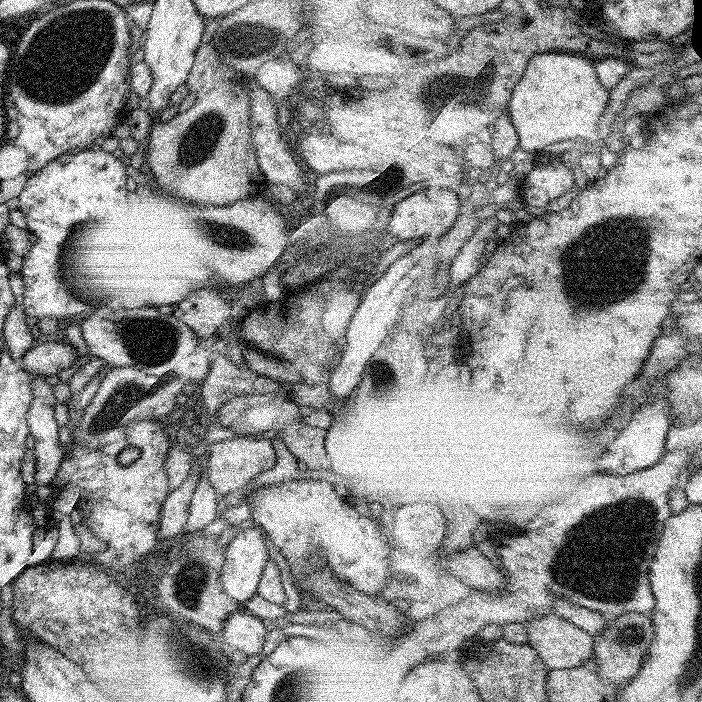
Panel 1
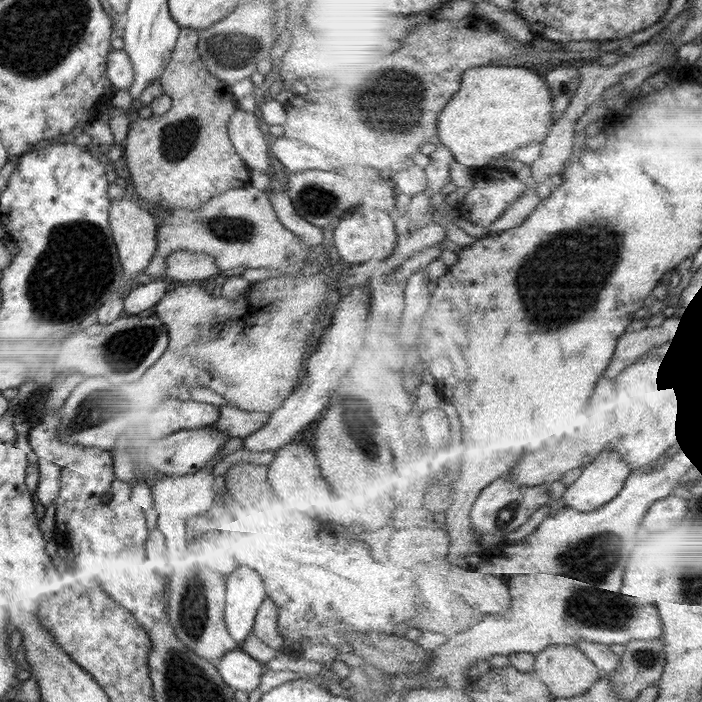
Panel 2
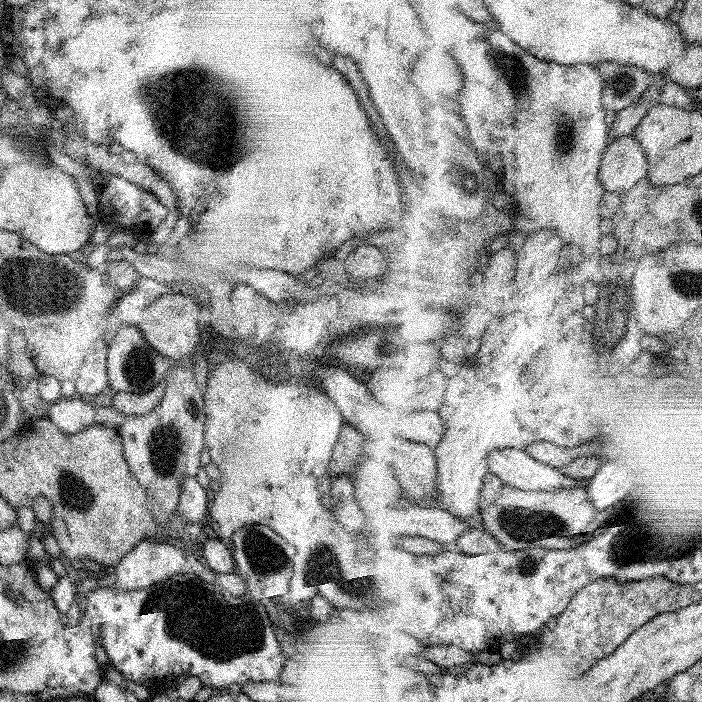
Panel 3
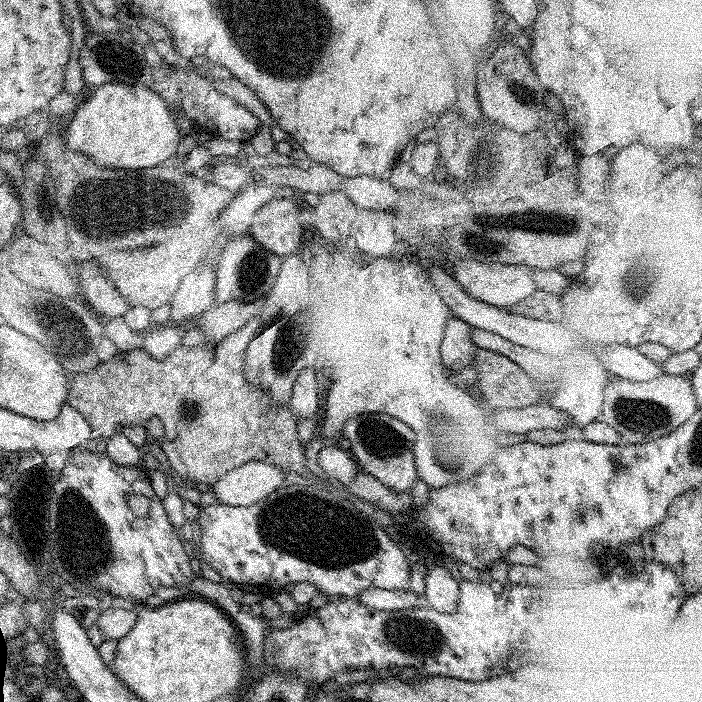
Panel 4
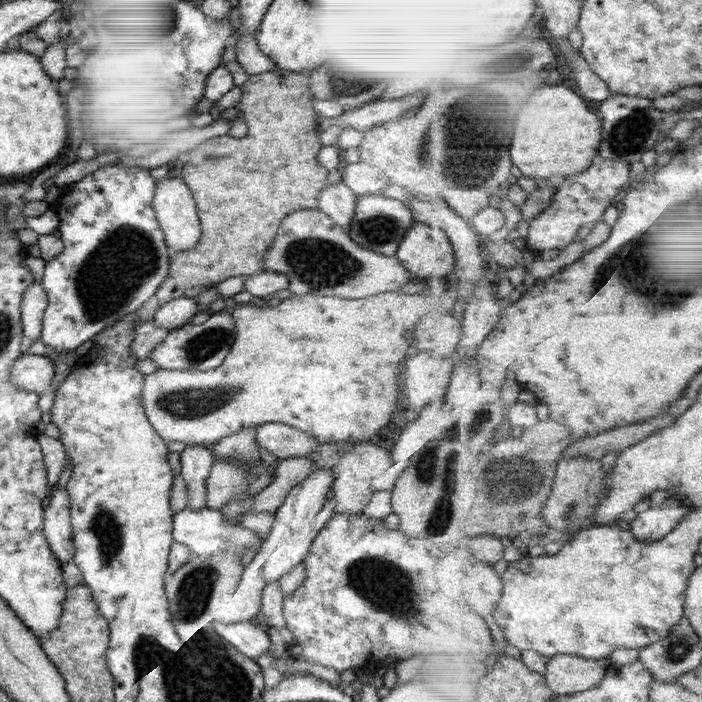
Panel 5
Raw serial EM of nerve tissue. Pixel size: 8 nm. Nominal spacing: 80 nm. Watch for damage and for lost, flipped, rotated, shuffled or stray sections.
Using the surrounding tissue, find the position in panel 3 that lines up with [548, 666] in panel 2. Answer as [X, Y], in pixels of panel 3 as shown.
[619, 181]

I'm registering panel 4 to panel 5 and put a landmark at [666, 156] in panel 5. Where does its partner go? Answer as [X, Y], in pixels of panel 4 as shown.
[134, 21]

